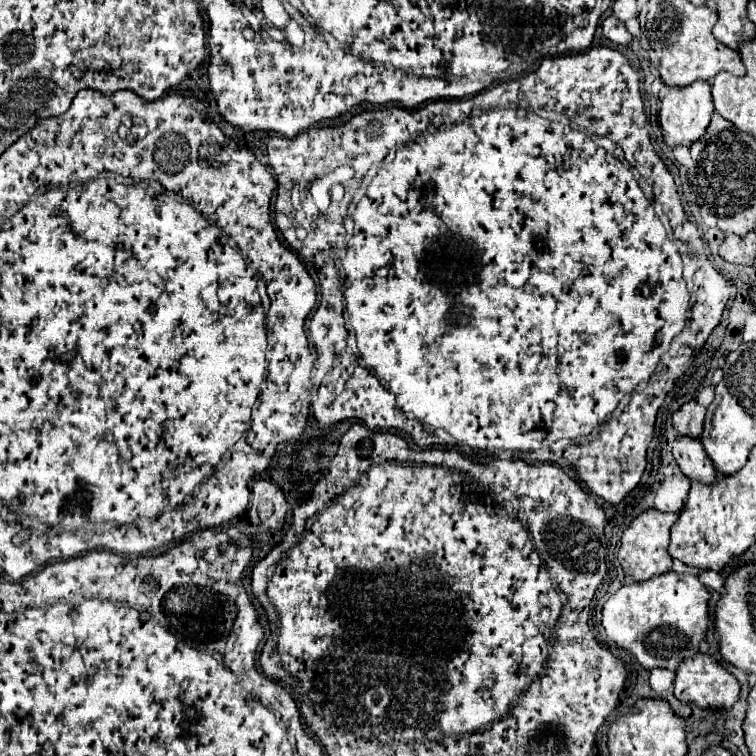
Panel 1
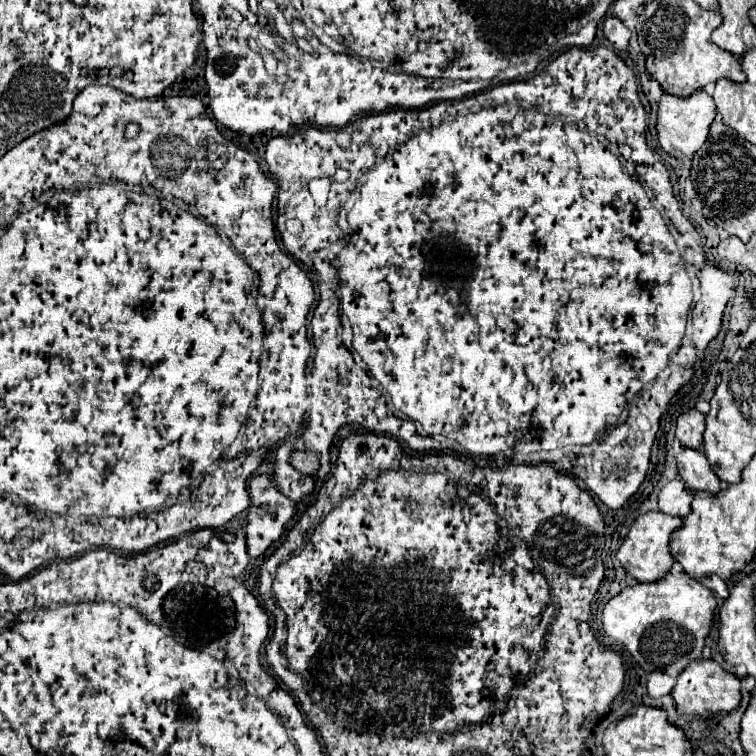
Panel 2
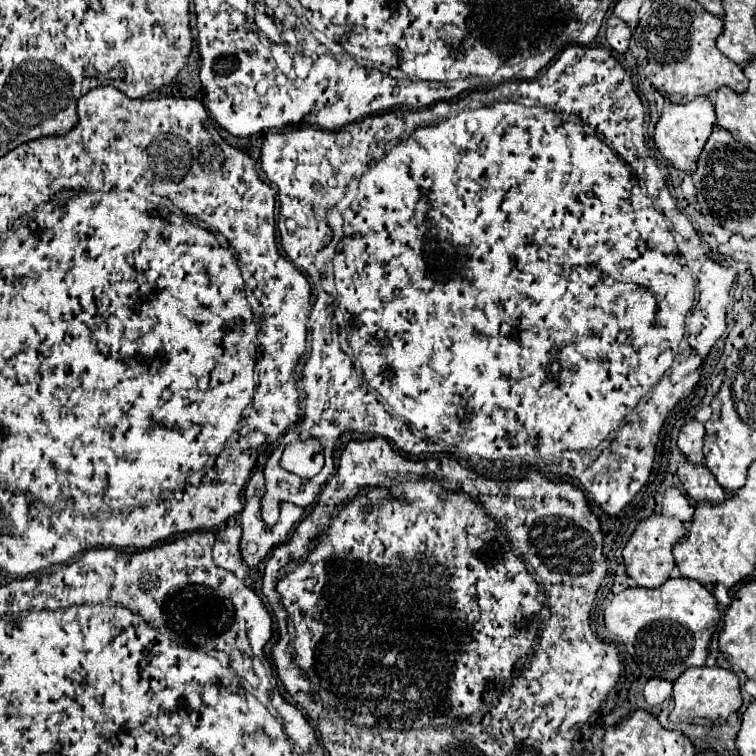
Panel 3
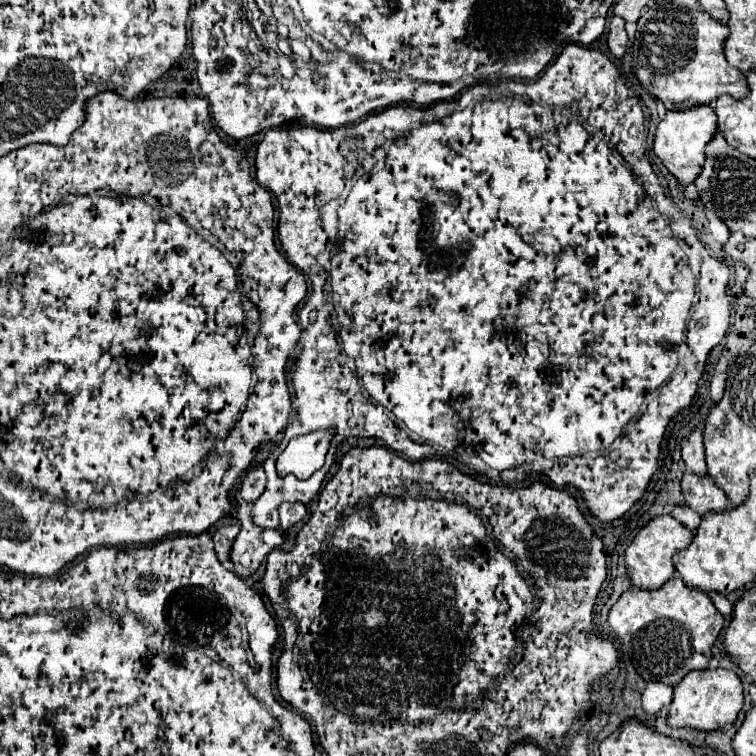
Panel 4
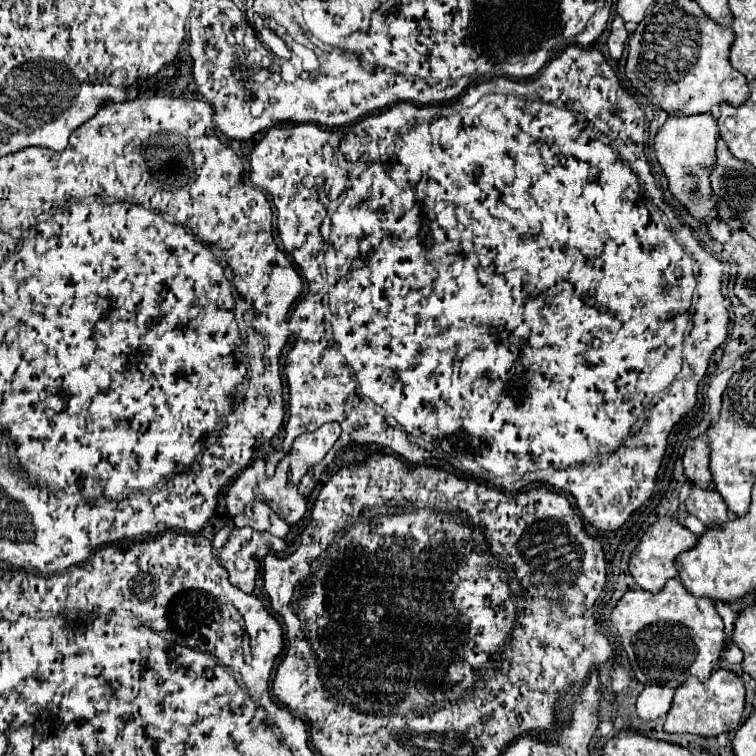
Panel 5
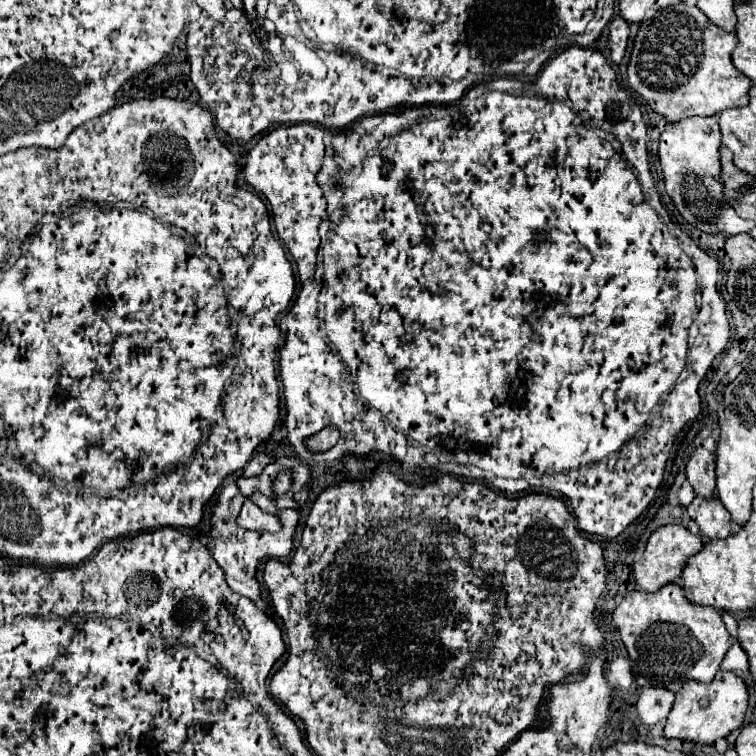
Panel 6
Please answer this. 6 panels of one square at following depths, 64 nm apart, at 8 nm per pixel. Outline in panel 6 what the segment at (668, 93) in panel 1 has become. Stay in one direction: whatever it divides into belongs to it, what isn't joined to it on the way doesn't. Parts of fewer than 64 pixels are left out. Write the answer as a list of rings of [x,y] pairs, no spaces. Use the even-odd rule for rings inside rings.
[[[716,116],[686,118],[680,122],[668,122],[658,146],[658,158],[664,172],[666,192],[674,200],[676,208],[686,222],[694,224],[708,234],[742,234],[752,228],[748,220],[740,218],[732,208],[724,204],[724,194],[720,192],[720,180],[714,180],[720,172],[720,128]]]

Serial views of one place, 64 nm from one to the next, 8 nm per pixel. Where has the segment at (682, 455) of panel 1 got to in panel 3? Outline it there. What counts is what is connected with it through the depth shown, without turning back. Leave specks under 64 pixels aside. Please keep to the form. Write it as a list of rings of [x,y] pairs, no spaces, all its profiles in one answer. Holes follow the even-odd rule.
[[[688,458],[678,466],[678,478],[682,482],[684,492],[694,500],[722,502],[726,498],[722,486],[716,482],[716,476],[708,472],[706,464],[692,464]]]

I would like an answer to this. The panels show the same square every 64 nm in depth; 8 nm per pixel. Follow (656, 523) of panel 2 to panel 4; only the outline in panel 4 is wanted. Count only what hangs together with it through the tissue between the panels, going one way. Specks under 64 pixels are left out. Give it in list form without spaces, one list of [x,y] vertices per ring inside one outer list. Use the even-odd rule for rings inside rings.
[[[656,516],[652,518],[634,538],[634,542],[626,548],[626,570],[638,588],[644,590],[656,590],[660,588],[668,578],[674,574],[674,564],[672,564],[672,554],[680,548],[686,548],[692,542],[692,532],[680,524],[672,516]]]

